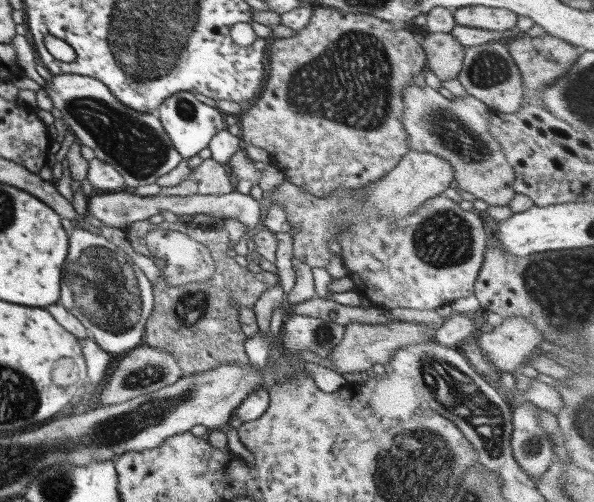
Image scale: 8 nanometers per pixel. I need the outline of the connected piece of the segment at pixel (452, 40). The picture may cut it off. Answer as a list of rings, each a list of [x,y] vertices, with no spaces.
[[[451,33],[415,34],[426,55],[426,70],[435,72],[441,80],[458,78],[466,48]]]

